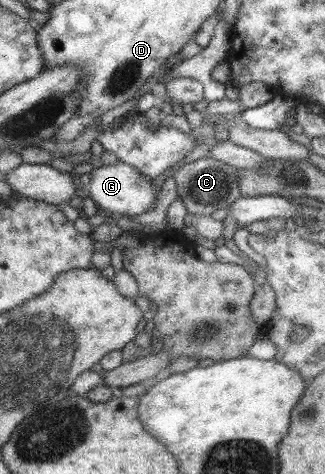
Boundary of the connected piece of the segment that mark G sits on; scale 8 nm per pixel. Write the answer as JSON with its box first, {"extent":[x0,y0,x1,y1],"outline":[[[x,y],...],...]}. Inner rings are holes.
{"extent":[88,161,159,217],"outline":[[[115,161],[111,165],[101,165],[90,170],[88,197],[95,205],[100,206],[103,211],[112,213],[114,217],[145,214],[159,190],[159,188],[154,190],[150,182],[151,178],[145,178],[136,168]]]}

